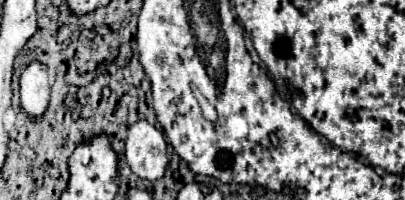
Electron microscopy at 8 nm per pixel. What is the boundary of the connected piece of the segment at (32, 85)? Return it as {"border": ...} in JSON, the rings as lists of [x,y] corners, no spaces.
{"border":[[[34,60],[26,66],[26,70],[20,76],[20,100],[22,100],[22,108],[34,120],[38,120],[44,114],[44,108],[48,108],[48,100],[50,100],[46,64]]]}

